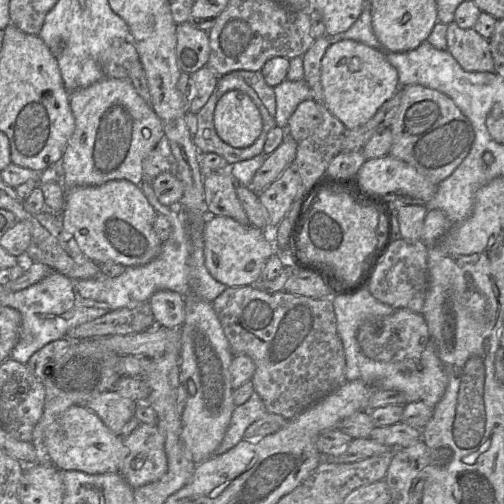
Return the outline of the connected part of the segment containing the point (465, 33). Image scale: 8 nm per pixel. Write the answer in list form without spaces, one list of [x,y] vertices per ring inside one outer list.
[[[454,21],[447,25],[447,50],[469,72],[495,72],[489,41],[474,28],[462,29]]]

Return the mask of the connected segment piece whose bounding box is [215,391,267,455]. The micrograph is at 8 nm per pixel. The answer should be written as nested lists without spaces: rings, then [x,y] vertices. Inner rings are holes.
[[[254,391],[245,403],[236,406],[224,438],[215,451],[215,455],[221,455],[236,446],[244,439],[246,429],[266,413],[267,410],[261,397]]]

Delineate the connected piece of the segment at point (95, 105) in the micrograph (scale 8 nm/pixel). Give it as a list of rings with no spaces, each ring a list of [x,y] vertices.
[[[103,77],[89,86],[71,92],[69,101],[75,118],[75,129],[60,159],[61,183],[64,188],[68,190],[81,185],[100,185],[116,179],[140,185],[143,181],[143,160],[164,135],[164,131],[160,118],[137,93],[131,80]]]

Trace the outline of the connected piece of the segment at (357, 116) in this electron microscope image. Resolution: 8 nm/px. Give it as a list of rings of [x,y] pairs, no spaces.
[[[345,39],[329,45],[321,60],[323,102],[347,129],[367,123],[400,89],[397,70],[386,56],[363,43]]]

